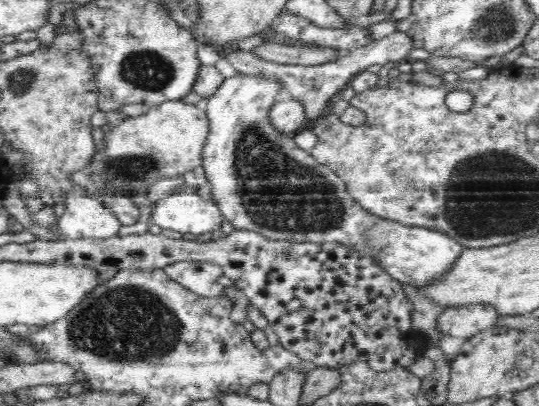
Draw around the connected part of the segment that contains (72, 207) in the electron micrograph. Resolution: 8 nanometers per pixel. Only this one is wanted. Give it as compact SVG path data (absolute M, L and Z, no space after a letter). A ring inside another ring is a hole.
M75 184L65 198L66 209L60 218L58 231L70 239L108 238L121 226L112 209L88 194L86 187Z

